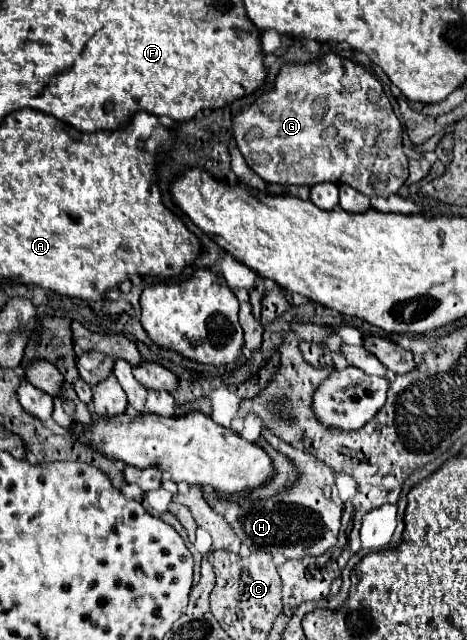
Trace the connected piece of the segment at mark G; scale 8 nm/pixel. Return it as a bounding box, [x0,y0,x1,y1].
[232,53,408,197]

